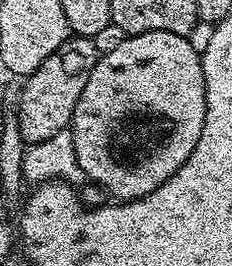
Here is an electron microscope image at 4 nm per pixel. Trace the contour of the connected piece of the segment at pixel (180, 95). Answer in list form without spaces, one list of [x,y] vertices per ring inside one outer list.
[[[147,31],[126,36],[121,40],[125,41],[119,42],[114,49],[109,49],[106,53],[104,50],[98,56],[95,67],[91,71],[91,79],[87,79],[87,87],[83,87],[83,95],[79,95],[79,103],[75,103],[75,115],[71,126],[77,166],[90,182],[97,184],[110,198],[118,202],[138,201],[163,183],[167,183],[167,179],[171,179],[171,175],[175,175],[175,171],[179,171],[179,167],[187,163],[187,155],[195,151],[195,143],[199,143],[205,118],[205,76],[201,66],[201,54],[195,51],[188,37],[180,37],[171,31]]]

